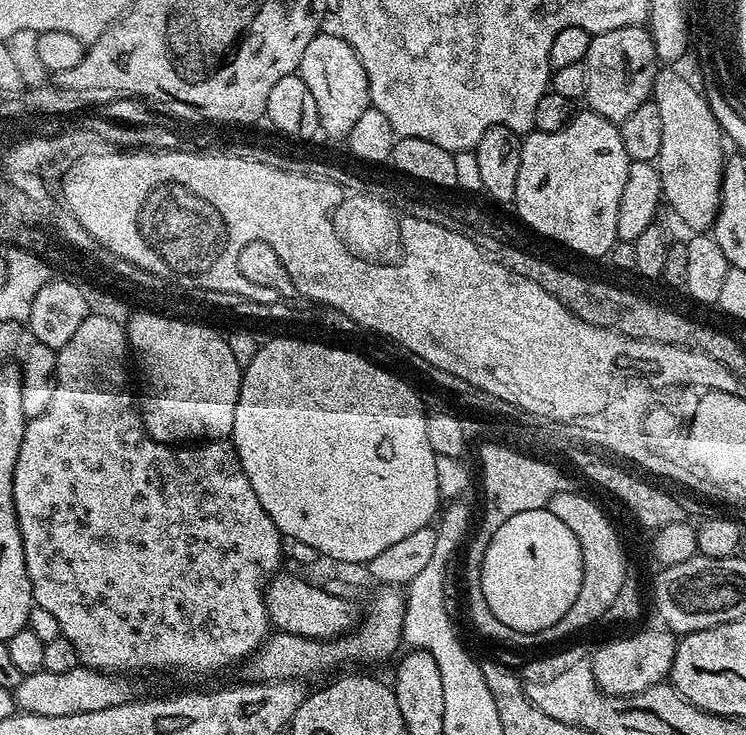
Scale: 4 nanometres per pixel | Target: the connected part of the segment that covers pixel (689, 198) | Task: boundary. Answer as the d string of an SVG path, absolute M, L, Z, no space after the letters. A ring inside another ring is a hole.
M676 70L657 71L651 94L658 106L658 115L662 117L662 150L658 167L663 199L686 227L693 228L693 233L704 234L715 225L716 212L720 208L726 137L710 110L707 96L686 77L672 71Z

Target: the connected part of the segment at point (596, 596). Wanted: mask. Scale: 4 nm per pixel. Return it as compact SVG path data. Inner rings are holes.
M573 490L563 492L555 496L550 502L550 511L558 514L570 530L578 538L581 549L585 553L596 552L596 556L585 555L582 560L582 571L580 573L580 589L578 598L567 615L556 623L556 634L562 634L562 630L579 631L579 628L588 628L596 619L607 617L610 605L614 603L614 598L622 590L624 584L629 583L628 576L628 556L624 553L624 548L620 545L620 540L616 537L616 528L608 521L608 516L592 500L587 500L584 496L579 496L580 492Z

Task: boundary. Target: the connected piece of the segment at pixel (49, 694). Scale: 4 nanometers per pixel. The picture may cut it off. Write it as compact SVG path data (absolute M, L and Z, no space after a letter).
M77 666L74 670L66 670L66 674L50 674L49 672L35 672L29 676L24 676L22 682L18 682L18 686L14 689L14 695L16 697L17 709L21 712L29 712L30 714L38 714L39 716L45 716L46 718L62 718L66 714L90 714L90 710L106 710L110 706L118 706L119 704L125 703L126 695L124 696L124 691L127 690L128 684L127 679L121 678L116 674L109 674L107 672L99 672L93 668L86 668L83 666Z

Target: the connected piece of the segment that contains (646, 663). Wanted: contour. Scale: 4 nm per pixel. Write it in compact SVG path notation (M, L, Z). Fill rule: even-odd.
M657 626L649 632L636 632L633 636L624 636L621 640L612 640L609 644L604 644L596 653L590 656L592 662L592 673L596 679L596 685L600 687L601 692L608 696L633 696L642 690L652 688L655 684L663 684L669 679L674 662L674 654L678 640L671 631Z

